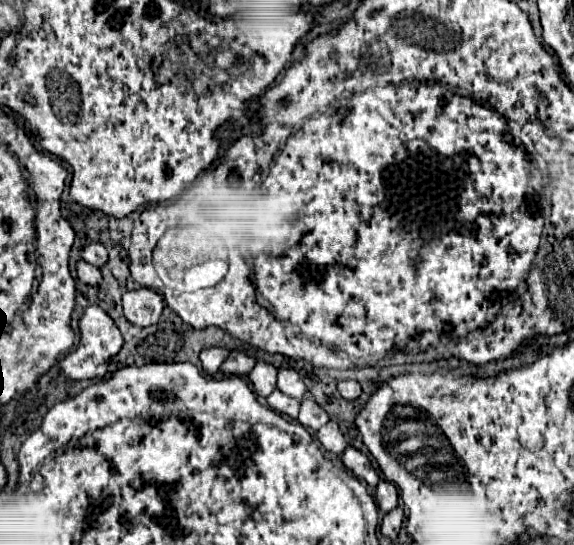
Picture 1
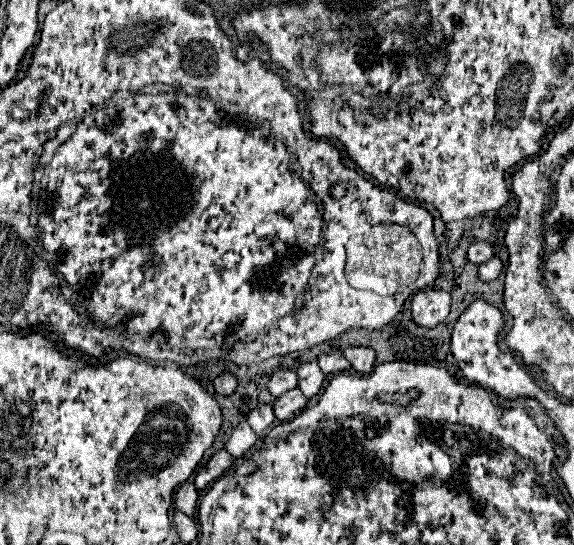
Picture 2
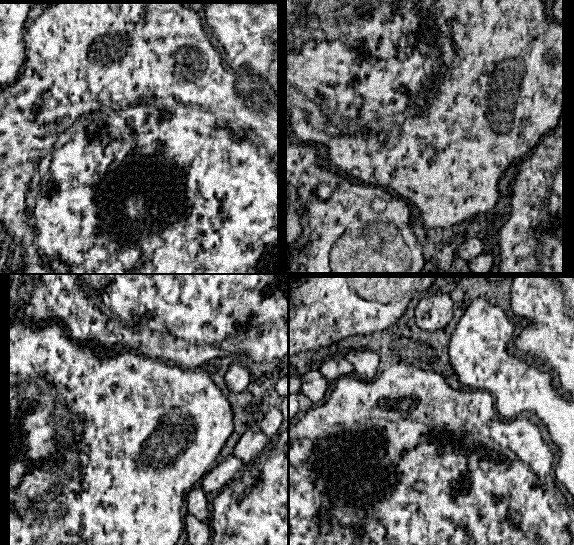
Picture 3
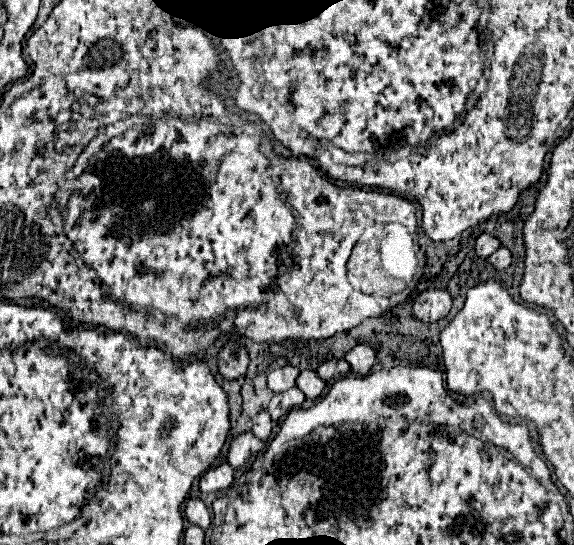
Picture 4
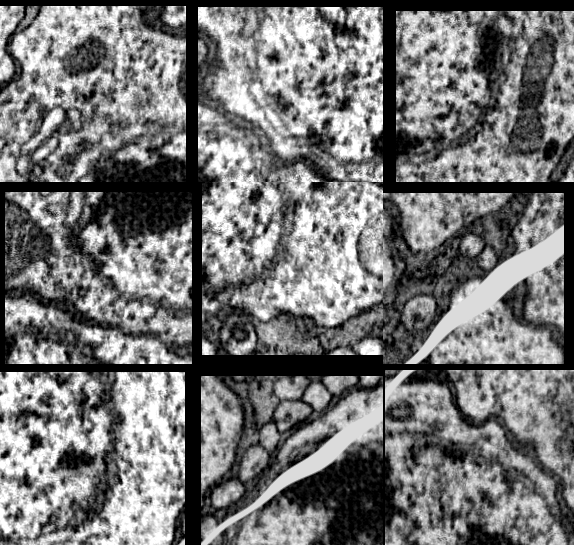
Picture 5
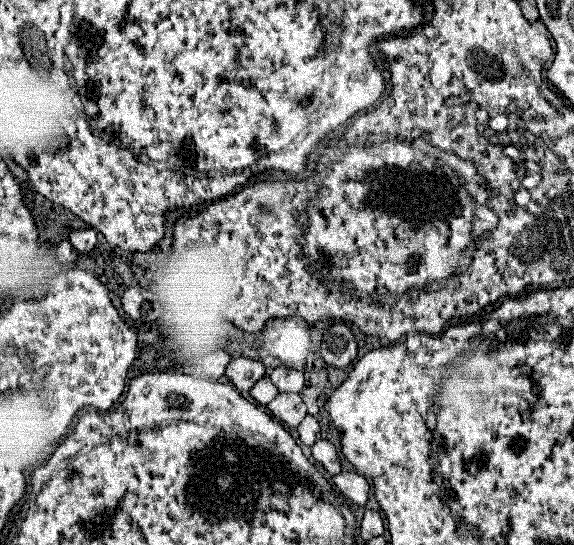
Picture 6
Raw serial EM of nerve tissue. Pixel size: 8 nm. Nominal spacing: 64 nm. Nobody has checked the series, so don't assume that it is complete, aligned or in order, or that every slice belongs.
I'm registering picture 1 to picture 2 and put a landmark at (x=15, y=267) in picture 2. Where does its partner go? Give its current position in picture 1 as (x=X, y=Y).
(x=558, y=267)

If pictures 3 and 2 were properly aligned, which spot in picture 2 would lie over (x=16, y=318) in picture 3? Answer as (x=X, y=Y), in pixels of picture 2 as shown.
(x=7, y=316)

